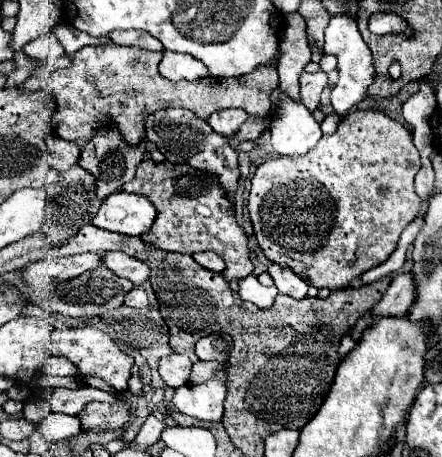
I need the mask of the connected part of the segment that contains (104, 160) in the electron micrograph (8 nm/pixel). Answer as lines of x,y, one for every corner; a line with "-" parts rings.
107,124
107,128
103,128
103,132
97,132
87,142
87,146
81,148
79,164
97,176
97,196
99,196
99,200
103,200
105,196
121,190
121,186
127,180
135,178
135,170
137,170
139,162
145,158
145,152
147,152
147,146
143,140
139,144
127,144
123,140
119,128
115,124

